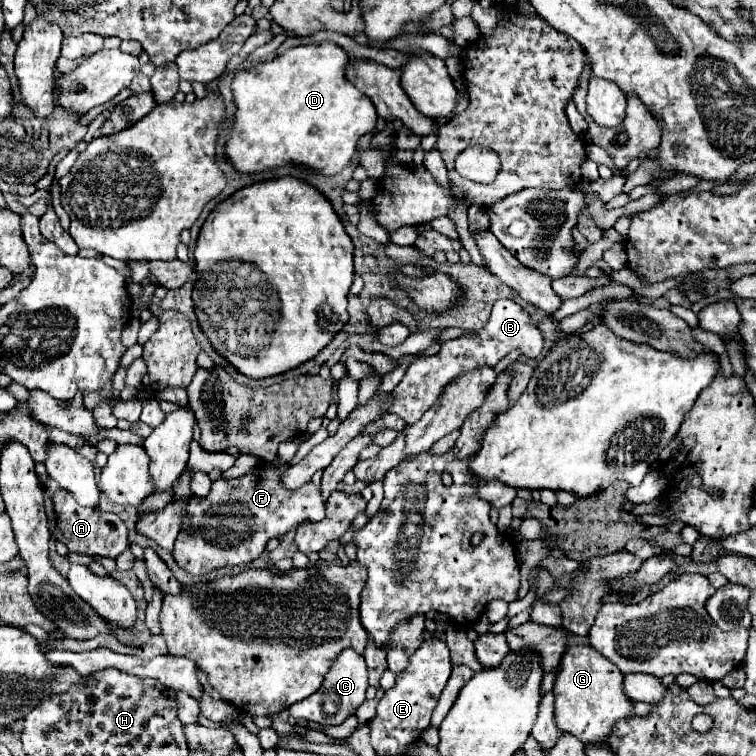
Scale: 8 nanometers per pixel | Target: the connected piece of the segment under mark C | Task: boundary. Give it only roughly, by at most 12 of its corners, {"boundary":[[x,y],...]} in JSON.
{"boundary":[[346,648],[294,718],[338,726],[366,700],[368,666]]}

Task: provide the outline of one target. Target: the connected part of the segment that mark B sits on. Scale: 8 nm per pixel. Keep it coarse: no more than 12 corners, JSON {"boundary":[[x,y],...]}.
{"boundary":[[514,300],[488,324],[416,360],[390,412],[416,424],[442,386],[512,348],[540,358],[544,338]]}

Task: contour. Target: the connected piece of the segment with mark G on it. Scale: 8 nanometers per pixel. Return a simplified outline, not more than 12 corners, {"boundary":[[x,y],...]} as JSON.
{"boundary":[[568,646],[556,724],[604,744],[632,718],[622,672],[590,646]]}

